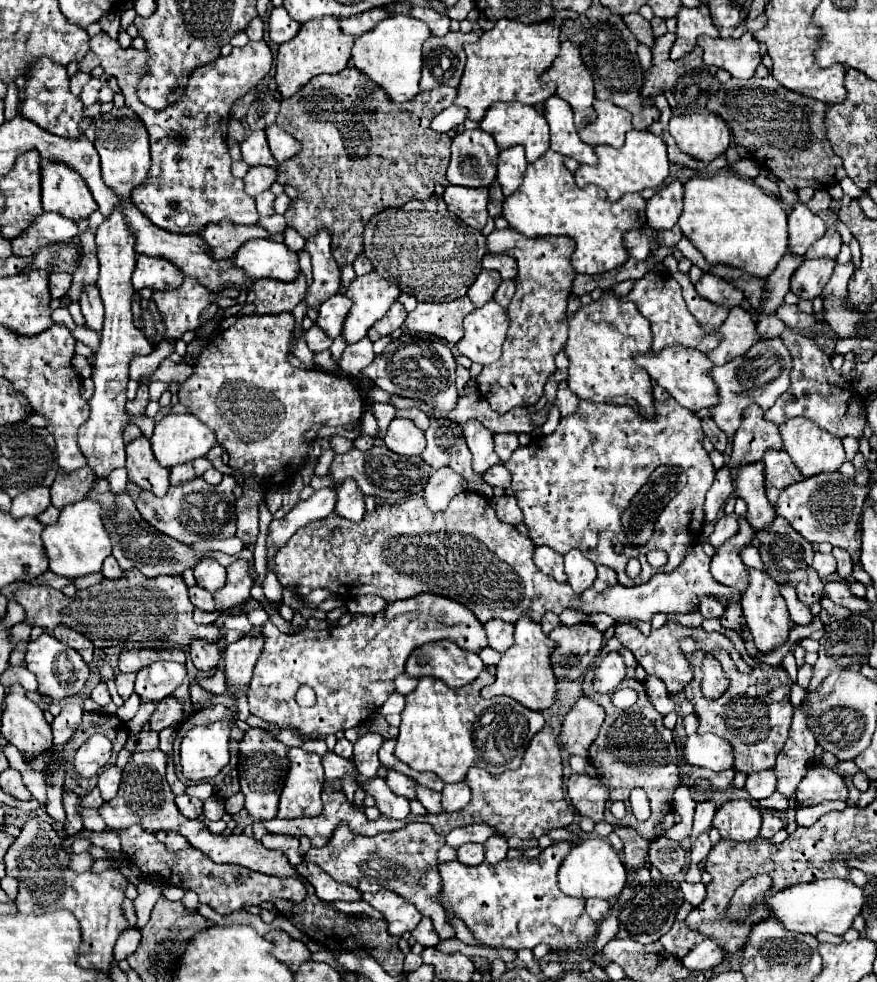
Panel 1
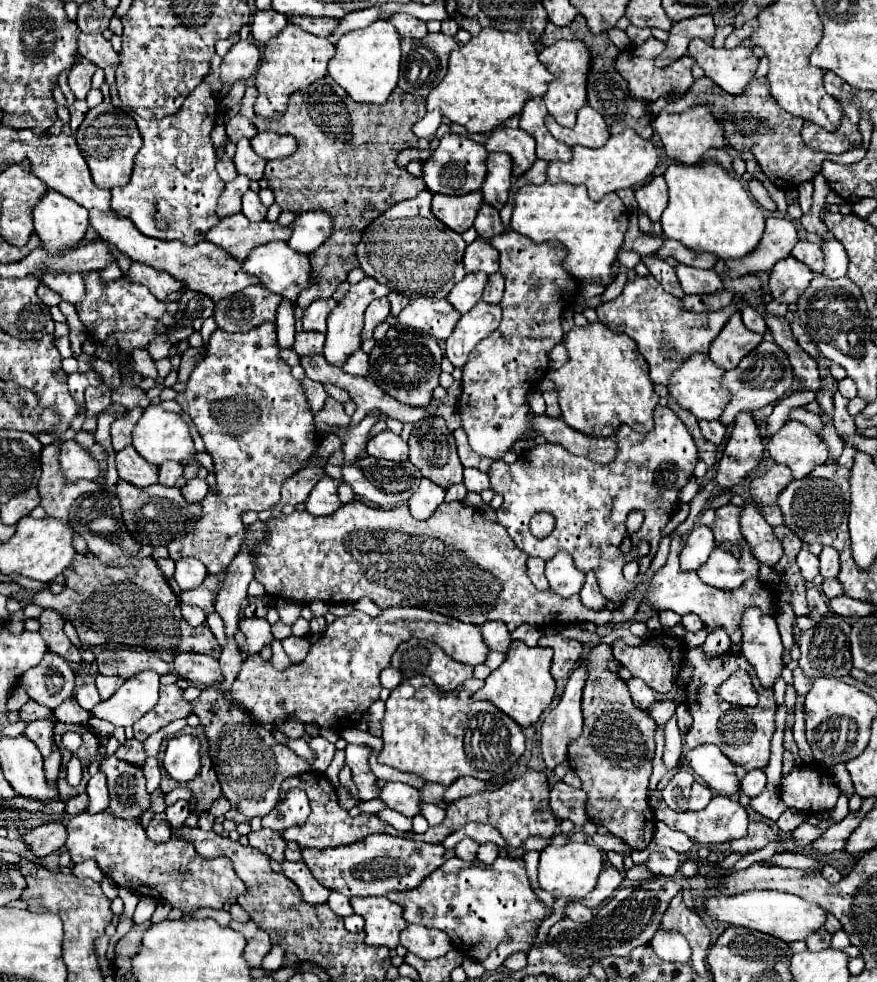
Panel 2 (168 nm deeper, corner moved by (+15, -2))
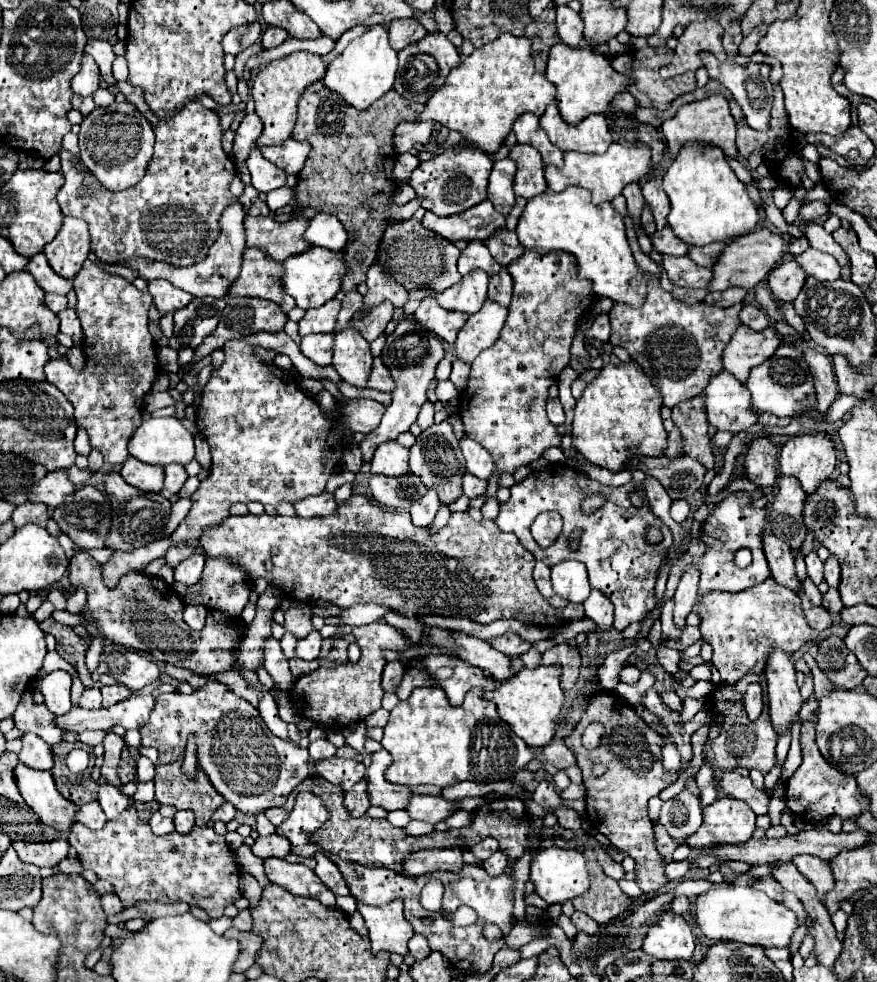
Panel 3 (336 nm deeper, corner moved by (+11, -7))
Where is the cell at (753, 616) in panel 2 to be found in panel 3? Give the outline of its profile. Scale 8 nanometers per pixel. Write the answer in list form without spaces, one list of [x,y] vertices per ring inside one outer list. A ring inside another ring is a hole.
[[[772,652],[768,658],[766,680],[768,680],[768,698],[770,698],[770,720],[778,736],[790,730],[798,720],[798,712],[804,704],[800,688],[796,684],[794,664],[784,652]]]

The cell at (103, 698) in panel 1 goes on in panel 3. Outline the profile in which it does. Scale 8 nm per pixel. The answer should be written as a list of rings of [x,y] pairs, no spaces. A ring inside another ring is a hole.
[[[90,688],[84,690],[84,694],[78,698],[78,706],[86,708],[86,710],[98,710],[102,708],[102,694],[98,688]]]

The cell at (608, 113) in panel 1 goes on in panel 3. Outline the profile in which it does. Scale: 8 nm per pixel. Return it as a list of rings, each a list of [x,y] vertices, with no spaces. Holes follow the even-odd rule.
[[[550,104],[540,120],[540,126],[548,134],[548,140],[556,144],[562,152],[576,150],[600,154],[612,144],[612,134],[602,114],[592,114],[580,124],[564,124],[558,106]]]

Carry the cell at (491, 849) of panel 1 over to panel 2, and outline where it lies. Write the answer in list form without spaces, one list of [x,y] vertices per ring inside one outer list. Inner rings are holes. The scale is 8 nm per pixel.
[[[482,843],[478,849],[478,861],[482,861],[484,865],[492,865],[498,857],[498,847],[494,843]]]

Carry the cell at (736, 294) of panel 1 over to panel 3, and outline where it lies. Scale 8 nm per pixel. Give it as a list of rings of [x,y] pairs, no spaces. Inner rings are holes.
[[[662,256],[662,266],[674,286],[686,286],[686,288],[708,288],[710,284],[710,268],[696,266],[690,258],[674,258],[674,256]]]

